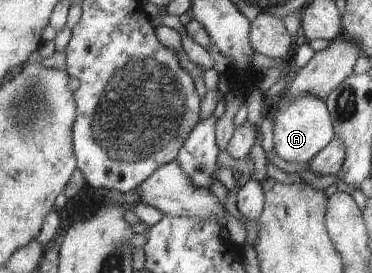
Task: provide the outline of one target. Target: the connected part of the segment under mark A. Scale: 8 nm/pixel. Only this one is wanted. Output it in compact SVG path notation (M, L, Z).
M307 95L290 103L284 98L274 102L274 150L278 157L293 163L310 163L336 137L333 118L326 100Z

